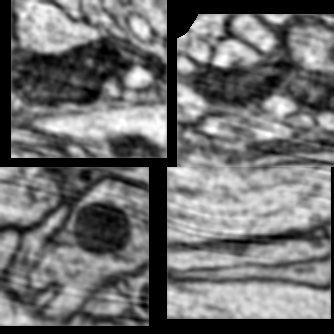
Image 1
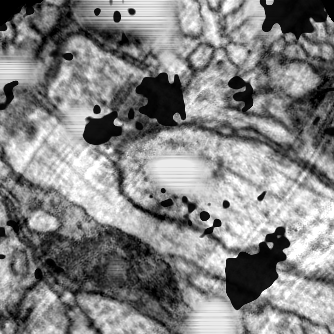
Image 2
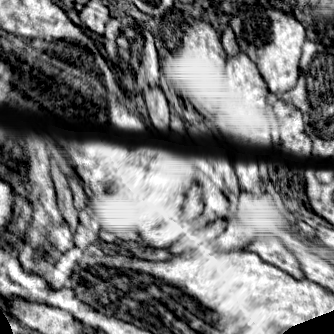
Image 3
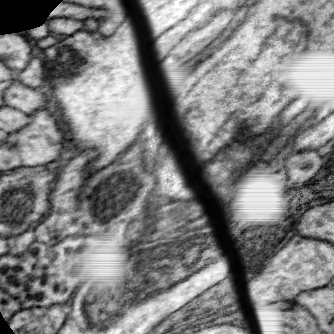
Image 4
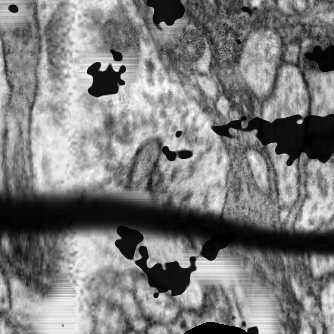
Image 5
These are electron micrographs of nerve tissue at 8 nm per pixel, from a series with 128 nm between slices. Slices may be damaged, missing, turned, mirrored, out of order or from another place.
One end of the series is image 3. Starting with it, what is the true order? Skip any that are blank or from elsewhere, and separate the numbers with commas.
3, 5, 4, 1, 2

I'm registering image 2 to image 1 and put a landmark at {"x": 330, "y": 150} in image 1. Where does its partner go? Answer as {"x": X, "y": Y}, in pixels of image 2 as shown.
{"x": 204, "y": 254}

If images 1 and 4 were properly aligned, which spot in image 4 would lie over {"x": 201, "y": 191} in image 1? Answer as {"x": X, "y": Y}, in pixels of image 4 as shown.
{"x": 276, "y": 60}

